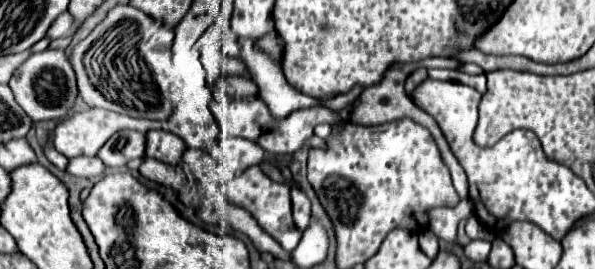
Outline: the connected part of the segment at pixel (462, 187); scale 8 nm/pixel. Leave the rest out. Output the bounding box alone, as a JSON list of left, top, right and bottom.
[350,60,468,198]

